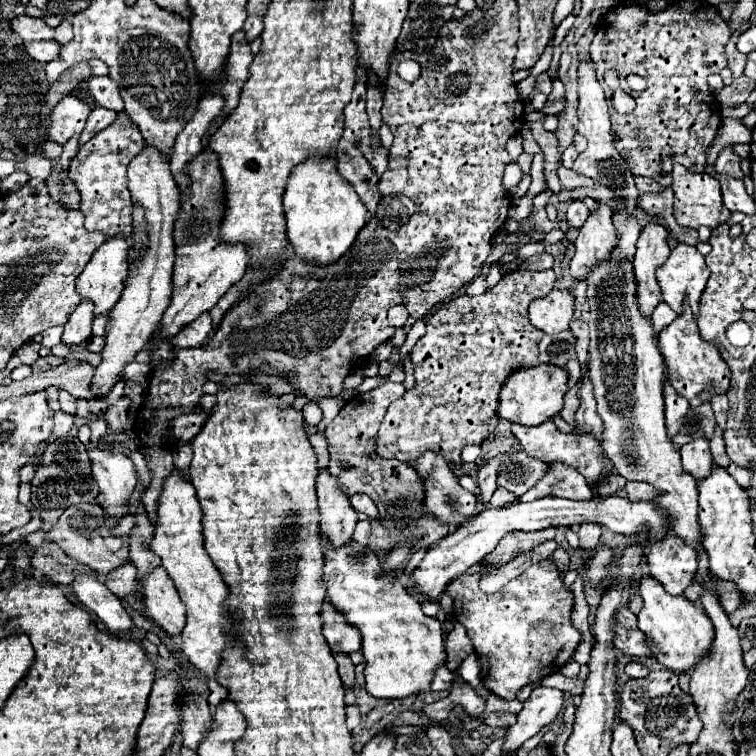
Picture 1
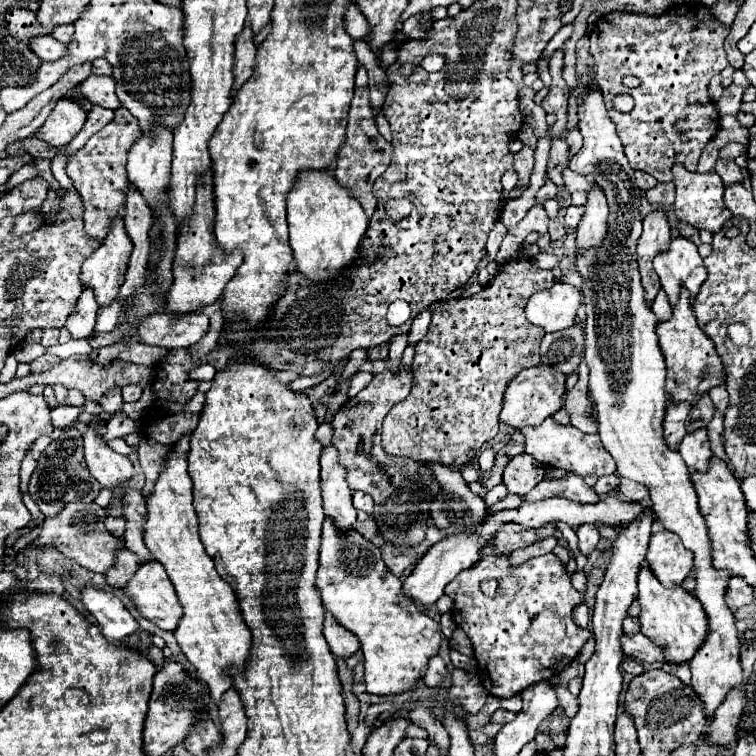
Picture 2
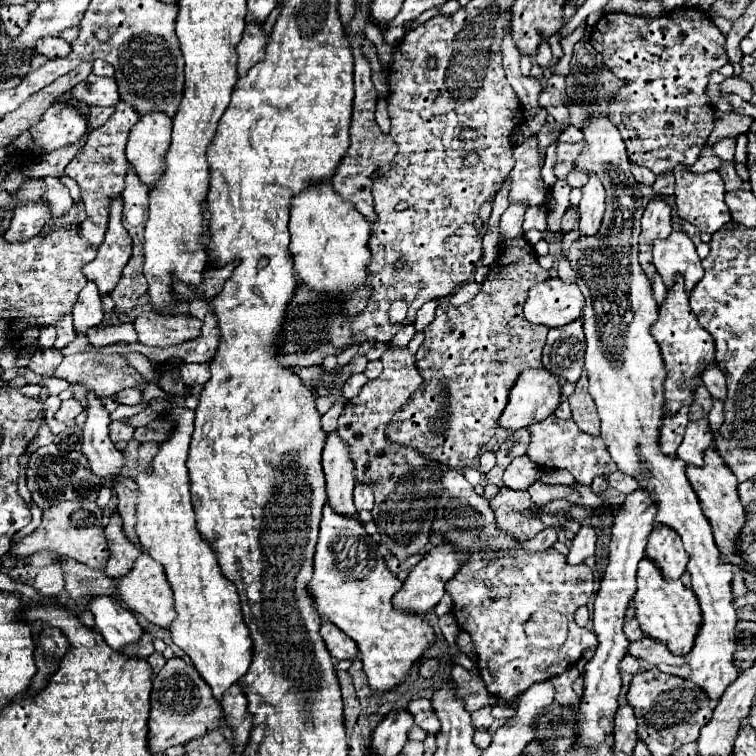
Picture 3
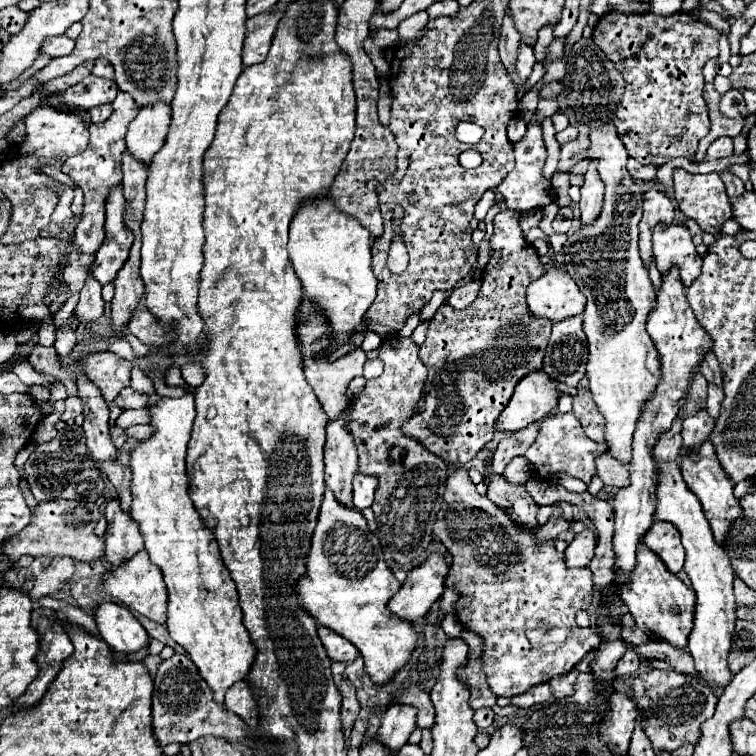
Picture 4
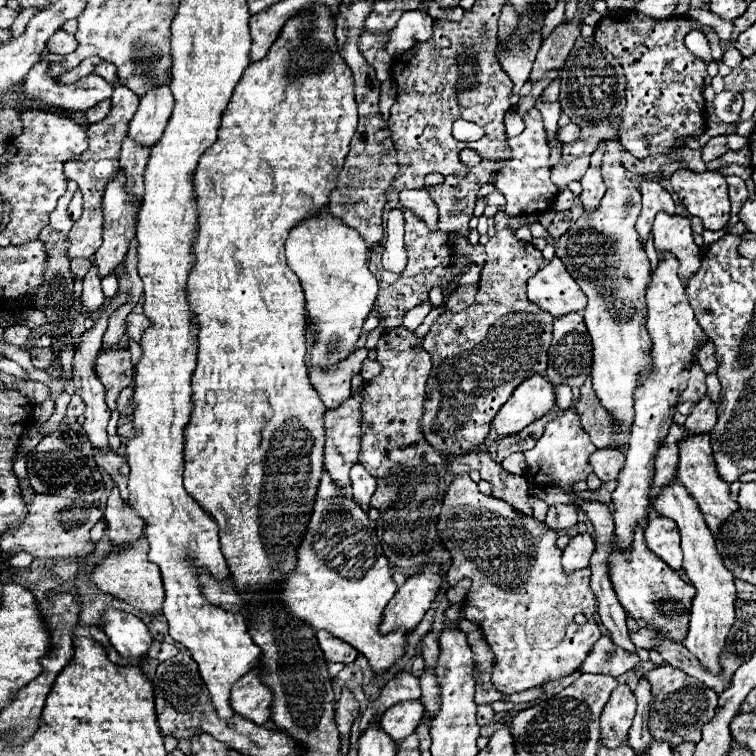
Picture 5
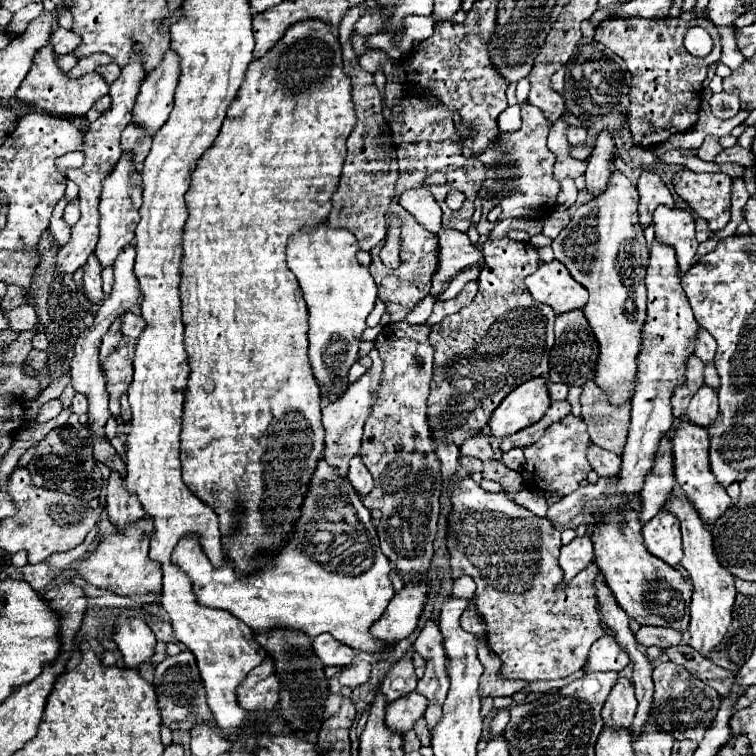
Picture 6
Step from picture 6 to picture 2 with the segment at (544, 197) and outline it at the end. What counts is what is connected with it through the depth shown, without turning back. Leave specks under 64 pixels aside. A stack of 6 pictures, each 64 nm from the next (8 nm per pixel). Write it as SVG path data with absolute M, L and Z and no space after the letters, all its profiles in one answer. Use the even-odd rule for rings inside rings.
M524 146L520 152L514 154L514 170L518 174L518 190L526 192L526 186L530 182L532 176L532 168L534 168L534 148Z

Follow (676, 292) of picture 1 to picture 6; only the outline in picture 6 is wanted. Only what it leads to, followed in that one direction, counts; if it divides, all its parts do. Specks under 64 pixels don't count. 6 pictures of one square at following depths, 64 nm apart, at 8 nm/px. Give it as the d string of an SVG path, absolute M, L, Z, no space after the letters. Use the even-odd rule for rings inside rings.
M658 206L654 210L654 228L658 240L674 246L680 272L684 274L694 264L694 254L698 248L696 242L696 222L692 214L684 208L666 208Z

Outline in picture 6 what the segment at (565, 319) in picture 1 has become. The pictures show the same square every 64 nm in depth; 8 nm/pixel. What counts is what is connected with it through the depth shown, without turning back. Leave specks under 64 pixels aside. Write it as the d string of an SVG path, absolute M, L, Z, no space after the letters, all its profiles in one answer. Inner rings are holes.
M558 260L540 264L534 274L526 278L526 286L534 300L550 304L556 314L564 314L576 308L584 308L588 292L566 272Z

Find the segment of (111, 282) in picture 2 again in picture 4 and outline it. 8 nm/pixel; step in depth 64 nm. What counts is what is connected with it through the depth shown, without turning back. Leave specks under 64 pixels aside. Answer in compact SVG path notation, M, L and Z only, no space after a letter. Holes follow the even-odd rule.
M114 186L106 198L106 240L96 252L96 260L90 268L92 276L100 284L108 284L116 278L116 272L124 266L130 246L134 242L134 234L124 224L126 198L122 194L122 186Z

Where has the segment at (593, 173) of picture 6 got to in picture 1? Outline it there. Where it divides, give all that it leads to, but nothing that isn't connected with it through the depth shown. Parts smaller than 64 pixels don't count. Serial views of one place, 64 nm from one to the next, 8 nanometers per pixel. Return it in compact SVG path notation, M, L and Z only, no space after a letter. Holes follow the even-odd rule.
M596 200L596 210L590 212L588 220L578 230L574 242L576 254L570 260L570 274L576 280L586 280L590 268L598 260L608 260L610 250L616 246L616 230L612 226L612 210L608 204Z

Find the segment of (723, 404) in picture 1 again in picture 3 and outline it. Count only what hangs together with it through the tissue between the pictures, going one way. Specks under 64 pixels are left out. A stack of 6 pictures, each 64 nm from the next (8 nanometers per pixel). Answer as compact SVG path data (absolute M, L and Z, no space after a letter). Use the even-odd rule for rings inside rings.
M714 362L710 368L706 368L706 372L702 372L702 380L706 384L706 388L712 392L712 396L724 400L726 398L726 382L724 382L724 374L718 368L718 364Z

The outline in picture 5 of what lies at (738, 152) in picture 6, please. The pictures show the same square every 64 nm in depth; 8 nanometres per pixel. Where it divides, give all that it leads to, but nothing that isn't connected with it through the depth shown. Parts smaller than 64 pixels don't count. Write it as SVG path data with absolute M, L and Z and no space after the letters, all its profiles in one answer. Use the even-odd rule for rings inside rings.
M744 146L740 150L728 150L726 154L722 154L720 158L712 160L708 164L708 170L716 170L716 168L722 168L722 166L728 166L728 164L742 164L742 166L750 166L750 148Z

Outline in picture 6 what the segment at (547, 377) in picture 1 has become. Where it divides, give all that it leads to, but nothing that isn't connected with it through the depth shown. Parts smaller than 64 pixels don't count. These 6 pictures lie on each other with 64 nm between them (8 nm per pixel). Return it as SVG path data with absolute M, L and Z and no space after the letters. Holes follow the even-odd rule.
M532 378L512 390L506 400L490 416L490 432L496 440L538 422L550 406L550 396L544 378Z

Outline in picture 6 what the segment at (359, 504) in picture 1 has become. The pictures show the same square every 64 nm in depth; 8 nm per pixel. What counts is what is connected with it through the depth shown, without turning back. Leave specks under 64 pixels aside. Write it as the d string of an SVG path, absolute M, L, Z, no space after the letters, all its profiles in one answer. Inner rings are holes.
M356 454L352 460L350 460L350 468L348 468L348 480L352 482L352 486L358 490L360 496L368 494L372 490L372 476L368 472L368 468L362 464L362 456Z

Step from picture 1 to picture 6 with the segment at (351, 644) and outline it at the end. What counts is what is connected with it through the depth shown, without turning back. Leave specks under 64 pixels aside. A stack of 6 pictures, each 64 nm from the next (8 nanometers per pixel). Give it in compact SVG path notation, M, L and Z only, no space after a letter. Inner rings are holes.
M320 634L312 642L314 654L322 660L324 666L348 666L352 664L354 650L342 642L338 642L330 634Z

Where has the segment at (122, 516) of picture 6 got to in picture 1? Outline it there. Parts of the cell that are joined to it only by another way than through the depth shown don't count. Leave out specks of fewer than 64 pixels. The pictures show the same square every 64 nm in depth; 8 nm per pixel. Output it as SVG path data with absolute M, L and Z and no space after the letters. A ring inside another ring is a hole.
M128 560L126 564L114 568L114 572L110 572L106 576L106 586L110 588L110 592L114 592L118 598L126 598L128 594L132 594L136 590L136 568L132 564L132 560Z

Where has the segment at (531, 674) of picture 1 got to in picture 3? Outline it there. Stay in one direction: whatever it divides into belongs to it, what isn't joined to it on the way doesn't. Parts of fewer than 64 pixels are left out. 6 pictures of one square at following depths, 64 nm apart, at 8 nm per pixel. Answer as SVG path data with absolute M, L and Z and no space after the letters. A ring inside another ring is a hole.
M446 470L442 474L442 484L444 484L444 492L436 508L432 530L434 534L440 534L444 542L468 554L468 560L462 564L456 576L446 582L446 592L450 592L454 600L452 612L460 628L466 630L476 644L478 670L486 682L488 692L502 700L518 698L532 684L564 674L582 658L586 650L598 646L594 632L588 628L580 628L574 622L574 612L580 606L586 606L594 596L592 568L586 564L568 566L566 556L562 556L554 548L542 552L528 552L524 548L524 542L514 540L508 532L498 530L496 514L490 508L488 500L474 492L474 486L464 478L462 472ZM464 522L488 522L488 524L464 528Z

